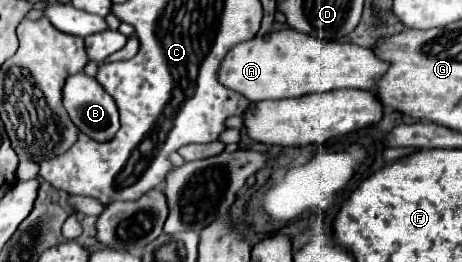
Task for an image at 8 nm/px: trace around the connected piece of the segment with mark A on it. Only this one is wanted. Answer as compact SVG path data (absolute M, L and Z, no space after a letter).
M286 28L234 46L222 62L220 80L228 88L242 92L250 102L260 102L268 98L298 98L336 88L374 90L382 72L388 68L390 64L380 60L372 48L348 42L324 42L310 34Z

